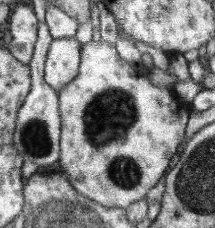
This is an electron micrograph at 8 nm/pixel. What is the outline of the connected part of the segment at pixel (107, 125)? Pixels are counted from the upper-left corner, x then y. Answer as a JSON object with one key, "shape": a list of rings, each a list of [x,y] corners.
{"shape":[[[87,42],[83,47],[79,75],[66,85],[60,93],[60,114],[62,136],[60,137],[60,165],[70,175],[74,188],[95,199],[104,207],[131,207],[131,203],[145,199],[147,193],[169,167],[177,145],[183,139],[183,129],[187,123],[187,106],[179,107],[179,99],[165,87],[156,87],[146,76],[146,69],[127,63],[114,44]]]}

